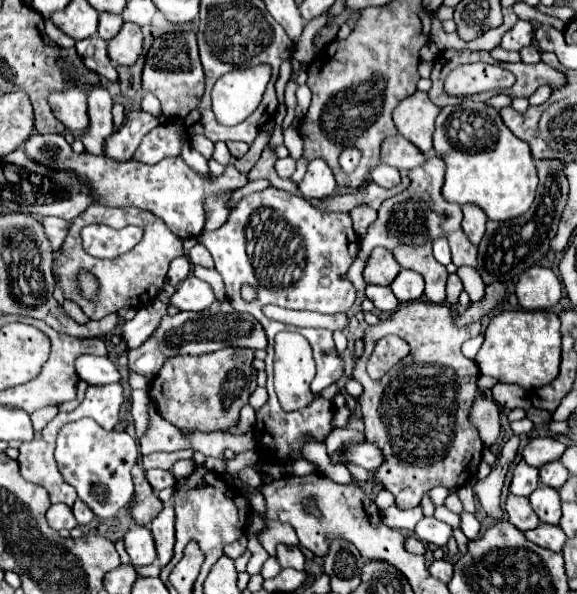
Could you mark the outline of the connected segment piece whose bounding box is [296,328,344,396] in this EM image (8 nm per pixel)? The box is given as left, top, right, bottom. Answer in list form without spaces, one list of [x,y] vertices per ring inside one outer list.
[[[296,328],[298,334],[302,334],[314,350],[314,360],[316,360],[316,380],[312,380],[312,394],[320,396],[320,392],[336,382],[344,374],[344,364],[340,354],[334,348],[332,332],[324,328]]]

